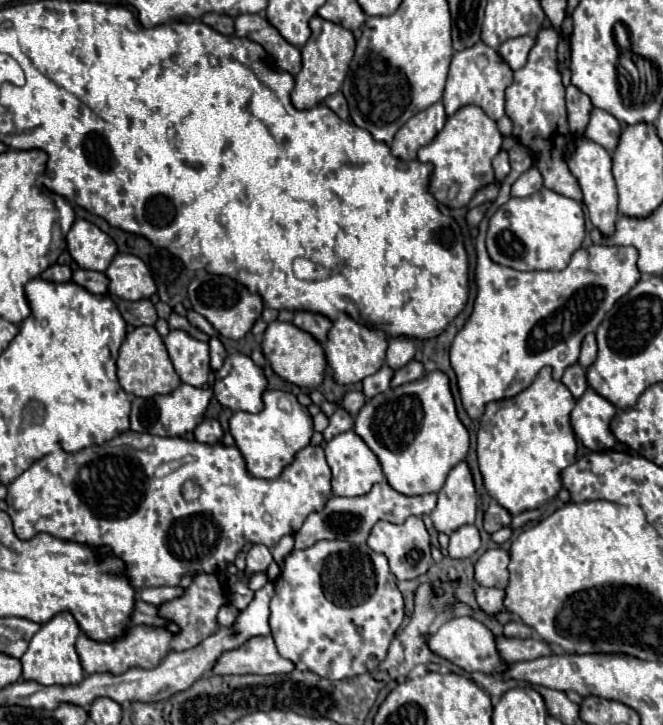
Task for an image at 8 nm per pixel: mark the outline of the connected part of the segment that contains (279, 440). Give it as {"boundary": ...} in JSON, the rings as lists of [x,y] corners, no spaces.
{"boundary":[[[266,390],[262,394],[264,408],[258,414],[250,412],[234,412],[230,418],[230,434],[236,440],[236,448],[240,450],[246,470],[254,478],[278,478],[280,470],[292,462],[294,454],[310,444],[314,434],[312,418],[304,406],[298,404],[296,396],[282,390]]]}

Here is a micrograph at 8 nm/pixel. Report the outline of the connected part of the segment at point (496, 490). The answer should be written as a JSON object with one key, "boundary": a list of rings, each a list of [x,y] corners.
{"boundary":[[[544,368],[518,396],[486,406],[477,432],[478,466],[490,498],[512,516],[542,508],[560,492],[562,470],[576,462],[578,446],[570,424],[574,404],[568,388],[552,378],[552,370]]]}

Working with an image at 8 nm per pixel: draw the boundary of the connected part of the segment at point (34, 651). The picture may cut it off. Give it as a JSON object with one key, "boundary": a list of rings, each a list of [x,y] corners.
{"boundary":[[[60,612],[50,622],[42,624],[40,630],[30,640],[26,654],[20,658],[22,678],[38,682],[42,686],[54,686],[54,684],[68,686],[80,682],[84,678],[84,670],[80,666],[80,658],[74,648],[78,634],[80,634],[80,626],[70,612]]]}

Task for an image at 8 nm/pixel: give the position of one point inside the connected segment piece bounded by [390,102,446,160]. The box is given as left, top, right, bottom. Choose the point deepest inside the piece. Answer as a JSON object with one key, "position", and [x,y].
{"position":[421,128]}

